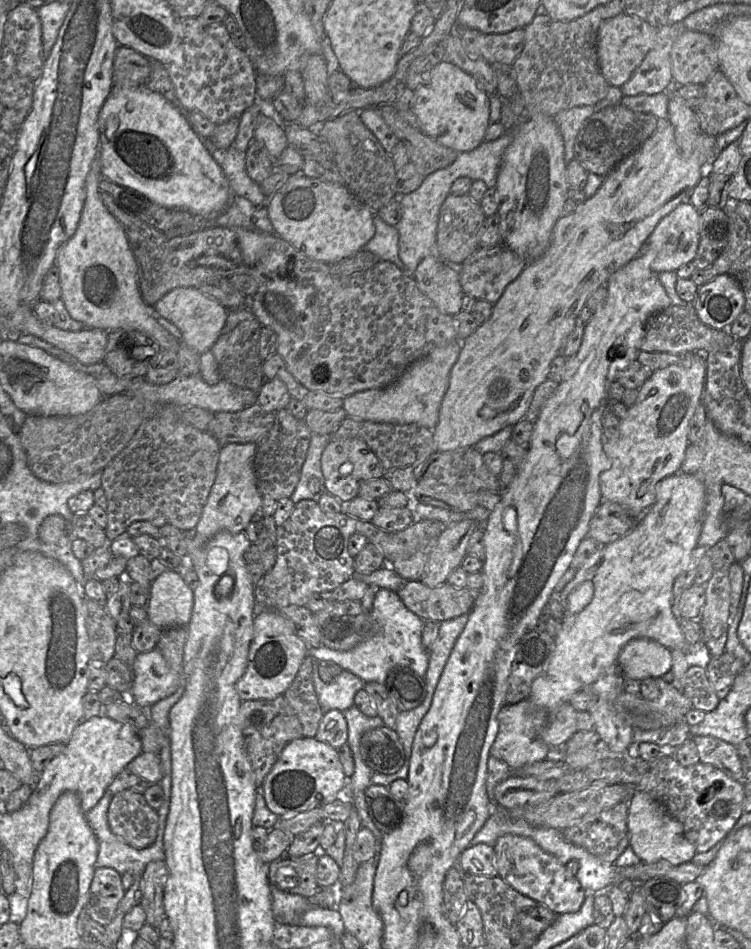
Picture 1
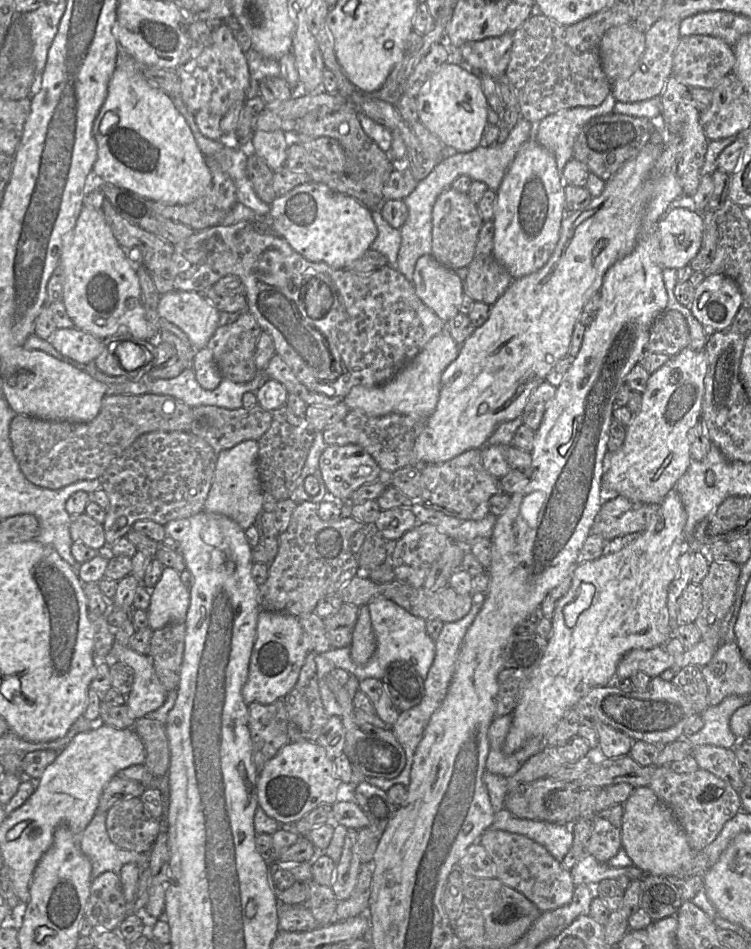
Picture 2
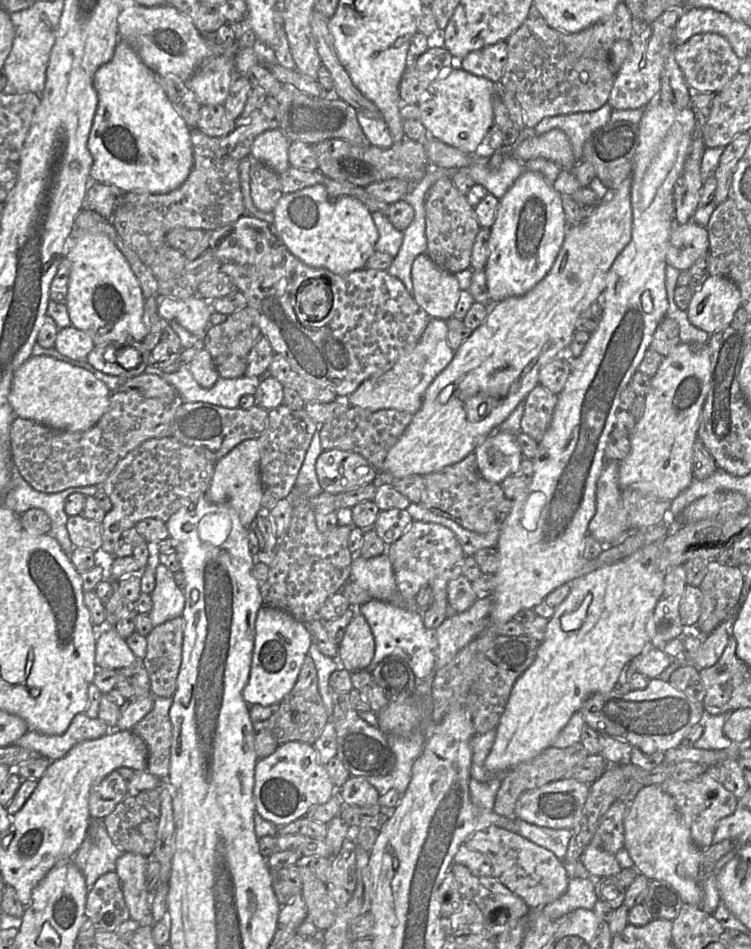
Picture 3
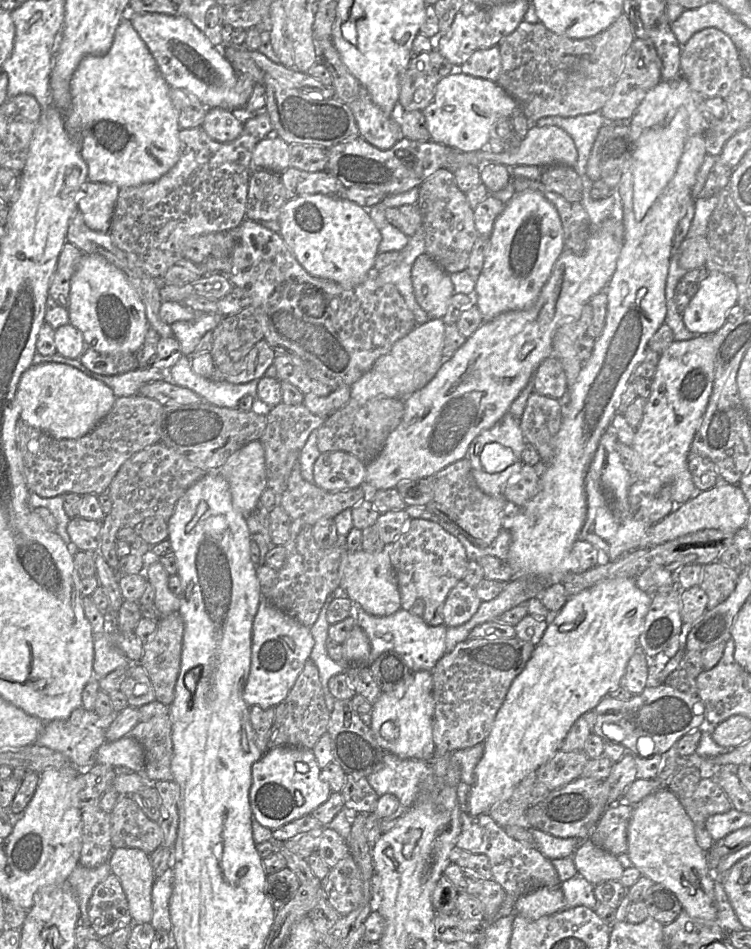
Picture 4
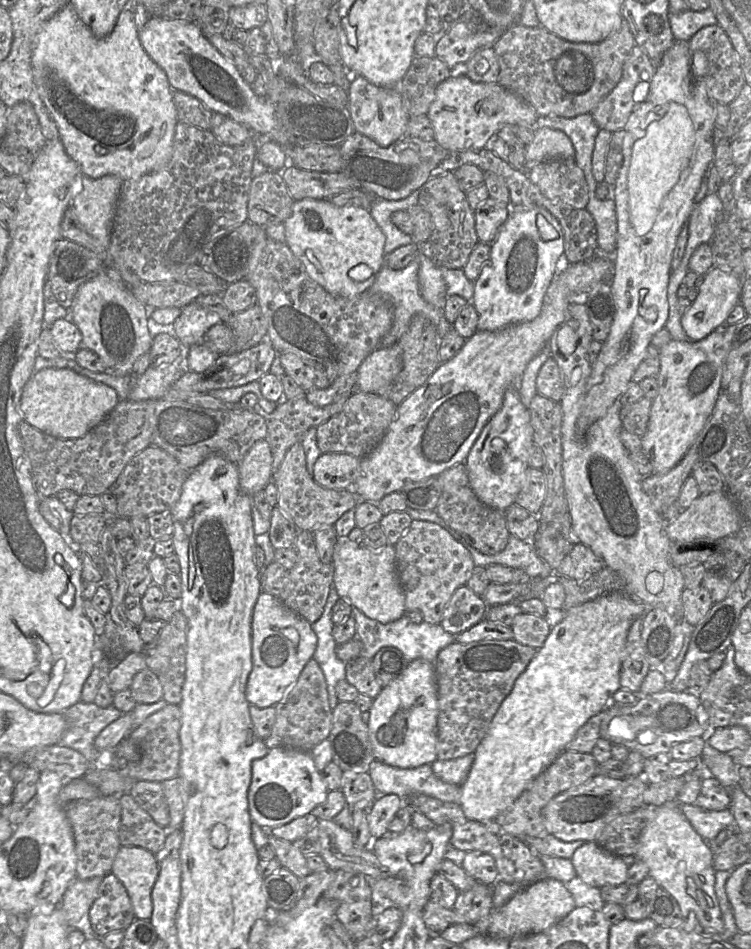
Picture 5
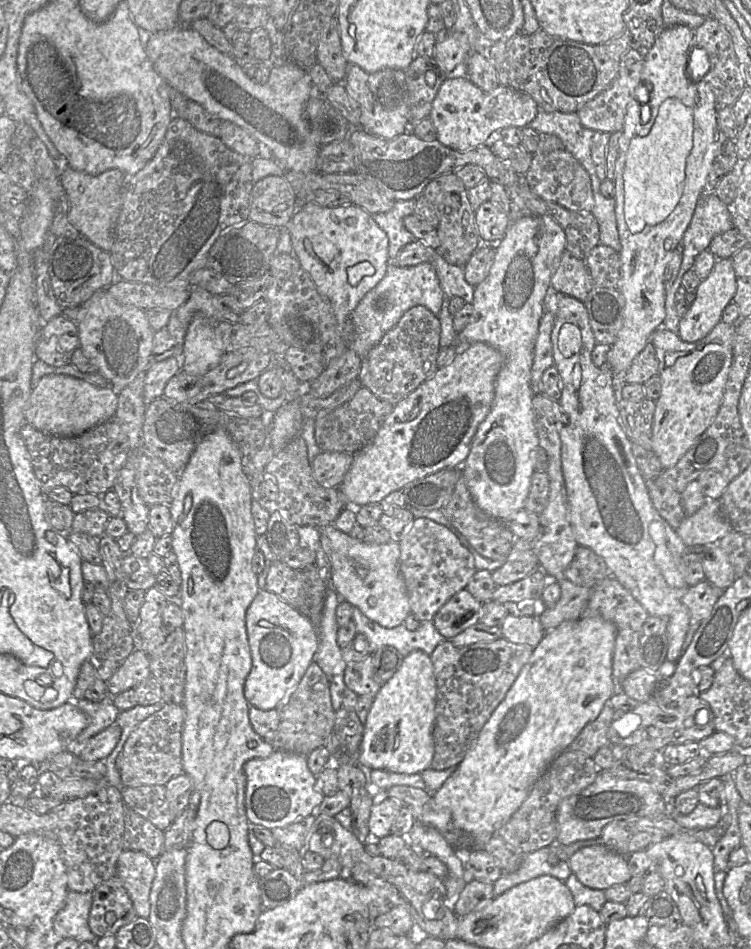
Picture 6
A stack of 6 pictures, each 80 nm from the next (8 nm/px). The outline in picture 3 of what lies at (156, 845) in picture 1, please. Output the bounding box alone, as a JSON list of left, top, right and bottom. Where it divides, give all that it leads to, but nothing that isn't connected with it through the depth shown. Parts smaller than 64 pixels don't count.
[73,819,123,892]

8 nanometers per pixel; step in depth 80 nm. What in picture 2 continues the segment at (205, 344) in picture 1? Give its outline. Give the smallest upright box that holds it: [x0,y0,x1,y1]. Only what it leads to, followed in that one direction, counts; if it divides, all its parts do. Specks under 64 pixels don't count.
[158,290,220,350]

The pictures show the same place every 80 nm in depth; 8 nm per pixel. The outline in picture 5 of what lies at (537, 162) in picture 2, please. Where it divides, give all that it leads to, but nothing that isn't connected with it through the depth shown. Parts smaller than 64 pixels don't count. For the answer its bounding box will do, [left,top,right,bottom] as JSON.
[470,208,564,331]

